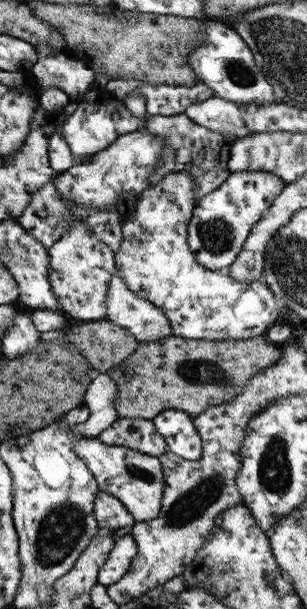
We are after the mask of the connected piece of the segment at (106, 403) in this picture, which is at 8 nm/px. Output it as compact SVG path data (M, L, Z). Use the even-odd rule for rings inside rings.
M99 374L88 386L85 406L90 409L90 417L82 424L73 424L72 432L80 433L86 438L97 438L106 428L110 427L119 413L114 407L114 398L118 385L109 374Z

